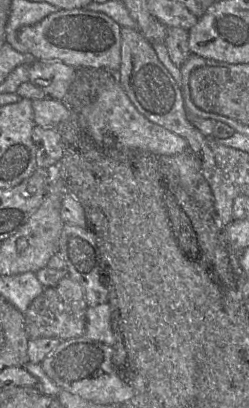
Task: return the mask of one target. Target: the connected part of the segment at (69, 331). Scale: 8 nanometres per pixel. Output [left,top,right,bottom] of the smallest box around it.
[24,276,87,340]

